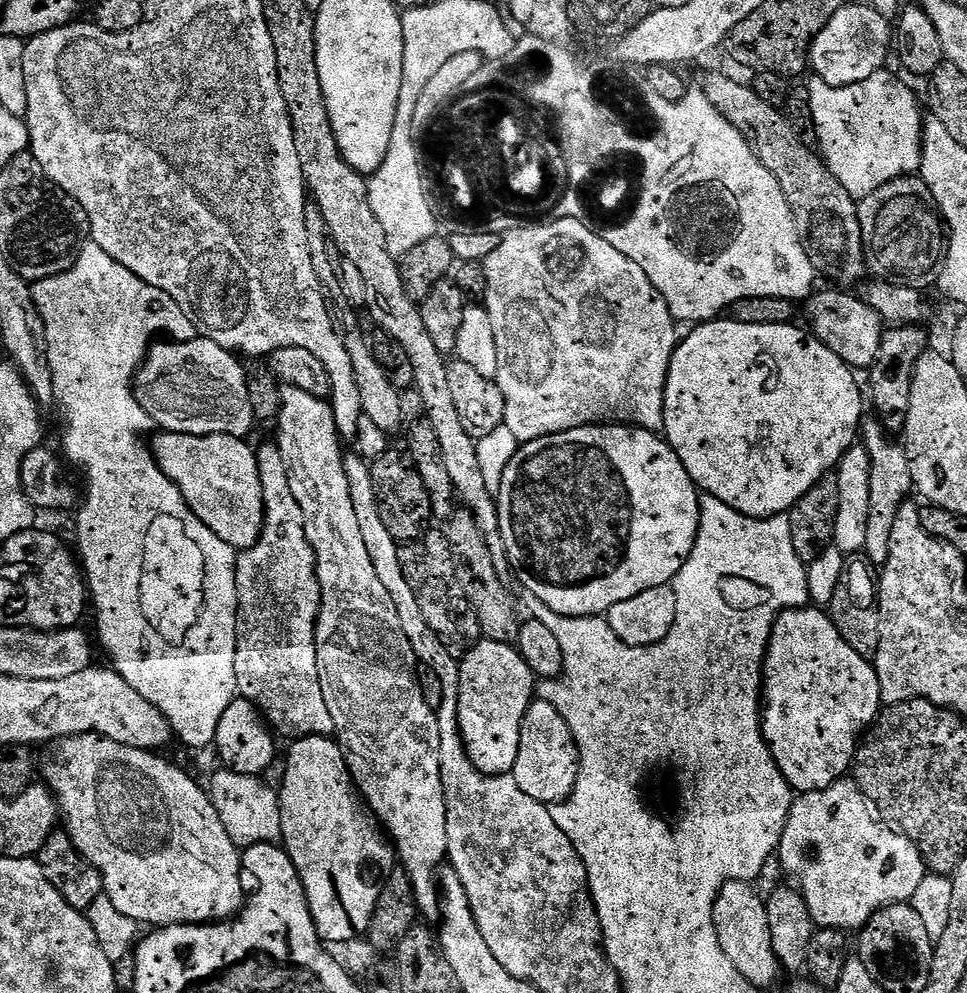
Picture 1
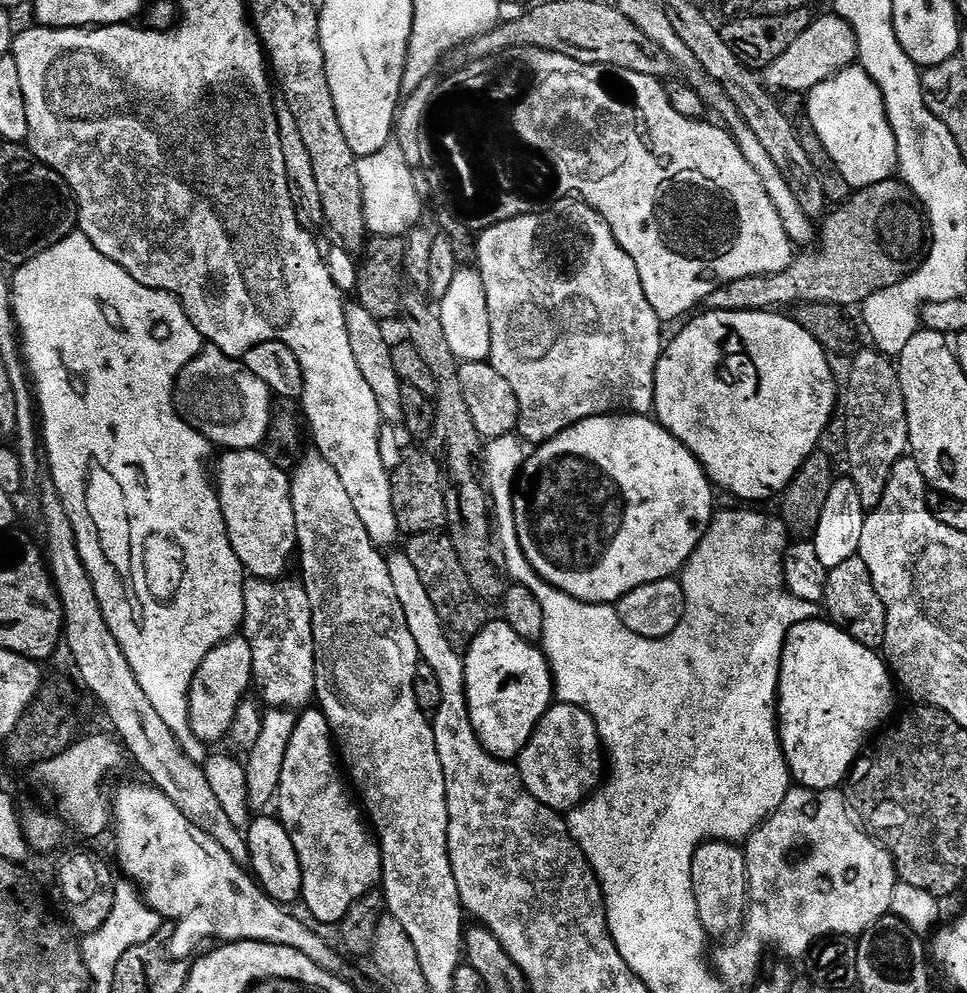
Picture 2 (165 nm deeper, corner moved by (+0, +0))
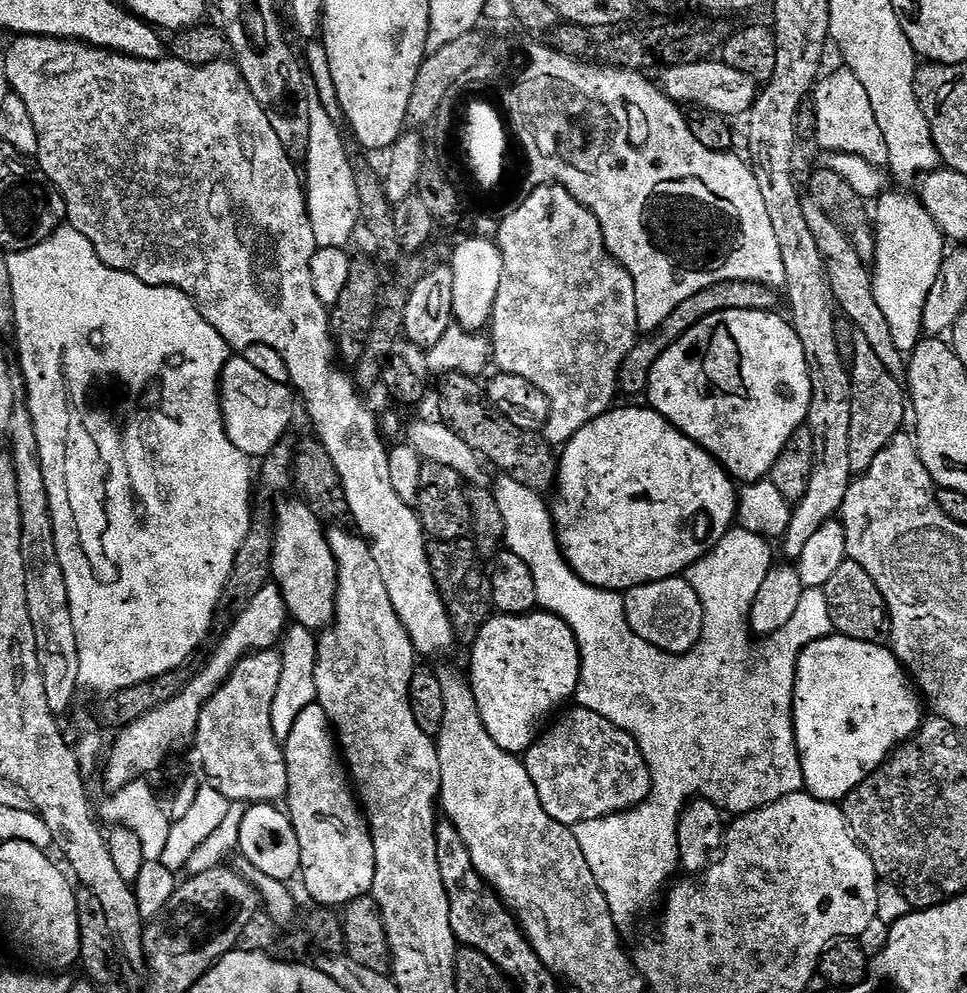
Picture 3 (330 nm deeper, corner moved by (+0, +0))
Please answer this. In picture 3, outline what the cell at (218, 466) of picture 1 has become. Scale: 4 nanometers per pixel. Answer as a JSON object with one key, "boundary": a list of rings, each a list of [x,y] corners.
{"boundary":[[[299,498],[288,500],[274,512],[271,579],[280,588],[288,615],[304,628],[323,630],[336,619],[336,563],[320,517]]]}

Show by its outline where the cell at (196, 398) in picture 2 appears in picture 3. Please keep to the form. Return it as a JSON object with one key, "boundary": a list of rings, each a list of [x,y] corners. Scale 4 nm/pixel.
{"boundary":[[[233,355],[220,375],[220,409],[230,442],[234,442],[234,446],[238,446],[238,450],[250,458],[267,456],[276,444],[289,435],[292,396],[294,400],[293,389],[288,384],[279,384],[266,378],[266,374],[246,362],[244,355]]]}

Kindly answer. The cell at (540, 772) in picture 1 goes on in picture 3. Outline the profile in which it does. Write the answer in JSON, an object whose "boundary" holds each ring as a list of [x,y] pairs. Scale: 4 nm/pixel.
{"boundary":[[[579,706],[573,709],[573,712],[566,713],[549,732],[547,729],[537,736],[536,741],[522,756],[530,774],[530,782],[534,782],[534,790],[538,790],[542,810],[546,810],[550,818],[569,826],[630,810],[641,804],[652,789],[650,770],[646,766],[646,758],[642,758],[642,750],[638,750],[638,742],[634,742],[634,738],[626,734],[626,730],[614,726],[614,722],[606,722],[602,714],[594,714],[594,710]]]}

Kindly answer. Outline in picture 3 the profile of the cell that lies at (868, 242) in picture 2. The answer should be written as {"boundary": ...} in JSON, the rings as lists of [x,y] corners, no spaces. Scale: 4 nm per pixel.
{"boundary":[[[727,280],[726,282],[714,282],[714,286],[706,286],[706,290],[698,290],[698,294],[693,294],[691,298],[686,298],[686,302],[682,302],[682,306],[678,306],[674,310],[674,314],[670,314],[670,318],[666,318],[666,322],[662,322],[652,332],[643,333],[637,339],[636,345],[630,350],[630,354],[626,354],[626,358],[620,367],[620,383],[619,391],[624,392],[628,396],[636,396],[645,391],[648,386],[648,379],[652,373],[654,362],[658,362],[658,358],[662,358],[662,354],[671,344],[678,338],[682,338],[682,334],[686,334],[686,330],[690,330],[698,322],[702,322],[702,318],[706,318],[710,314],[718,314],[726,310],[754,310],[755,312],[771,312],[777,306],[775,287],[767,284],[759,284],[757,280]]]}

